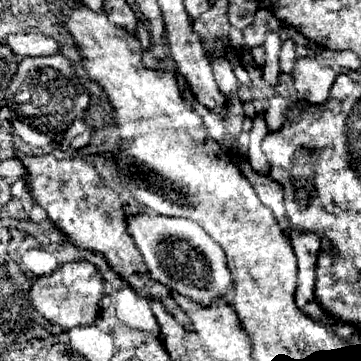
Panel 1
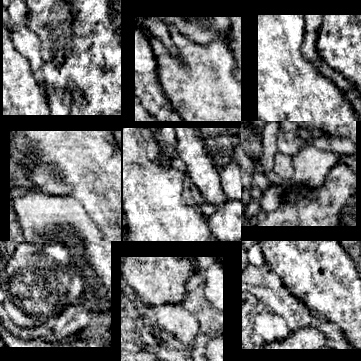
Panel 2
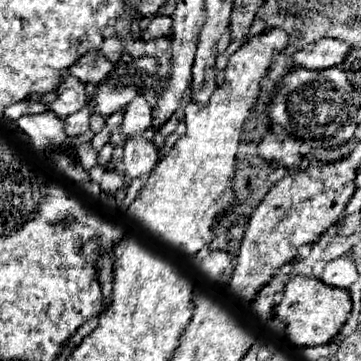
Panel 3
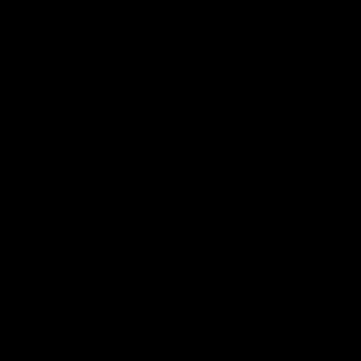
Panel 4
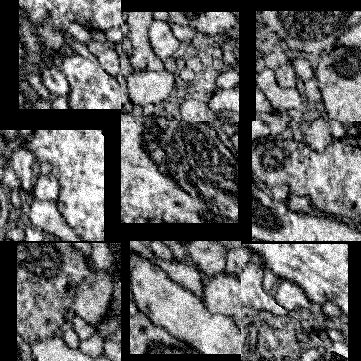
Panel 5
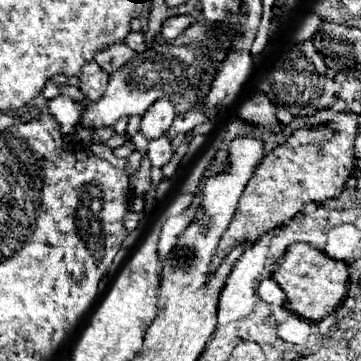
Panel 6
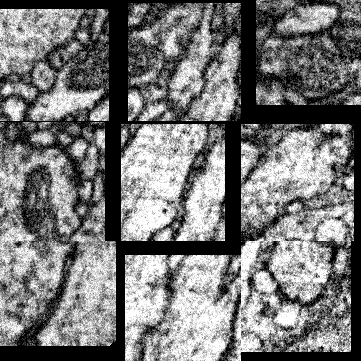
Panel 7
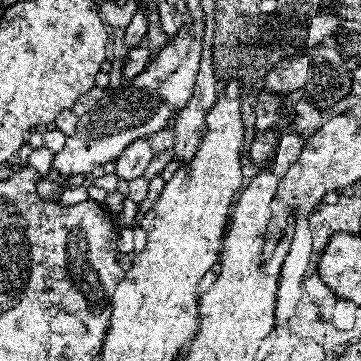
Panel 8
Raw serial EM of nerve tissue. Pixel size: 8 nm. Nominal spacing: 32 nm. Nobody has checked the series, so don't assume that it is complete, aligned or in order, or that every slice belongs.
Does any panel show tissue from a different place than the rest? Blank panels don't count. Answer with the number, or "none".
5

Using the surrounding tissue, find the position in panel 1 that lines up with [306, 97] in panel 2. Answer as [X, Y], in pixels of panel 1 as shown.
[305, 344]

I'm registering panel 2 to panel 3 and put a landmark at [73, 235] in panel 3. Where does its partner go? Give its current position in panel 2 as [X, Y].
[90, 82]

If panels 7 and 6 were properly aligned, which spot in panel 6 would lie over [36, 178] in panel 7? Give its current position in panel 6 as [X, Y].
[89, 191]

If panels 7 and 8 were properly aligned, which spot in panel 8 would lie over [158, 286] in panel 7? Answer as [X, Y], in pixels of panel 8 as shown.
[184, 319]

